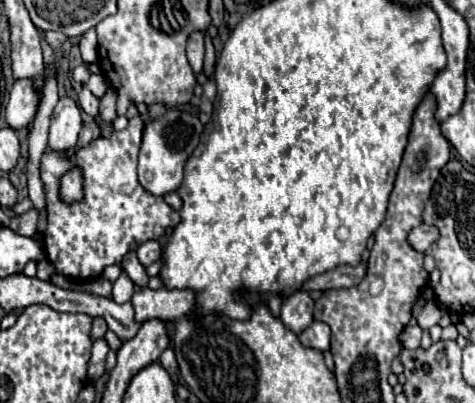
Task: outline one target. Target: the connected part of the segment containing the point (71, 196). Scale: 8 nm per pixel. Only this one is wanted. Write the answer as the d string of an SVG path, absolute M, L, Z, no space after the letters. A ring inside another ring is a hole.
M73 169L65 177L61 177L61 195L65 201L79 201L81 193L83 193L83 187L81 187L81 171L79 169Z

